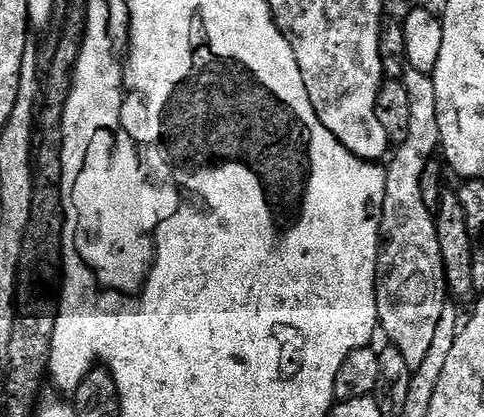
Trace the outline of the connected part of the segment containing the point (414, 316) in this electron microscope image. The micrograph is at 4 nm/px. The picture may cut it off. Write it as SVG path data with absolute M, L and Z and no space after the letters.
M407 68L404 84L408 91L408 139L393 150L389 158L390 165L385 166L386 186L384 187L384 207L382 208L382 236L378 251L378 278L376 279L376 307L381 332L391 346L401 353L408 367L416 370L424 363L424 355L428 355L432 347L432 338L436 335L436 327L440 327L440 315L444 315L444 307L448 304L446 288L446 268L440 255L440 239L436 239L434 226L435 214L426 208L421 194L421 176L430 162L435 160L440 149L440 123L436 115L436 87L433 76Z

